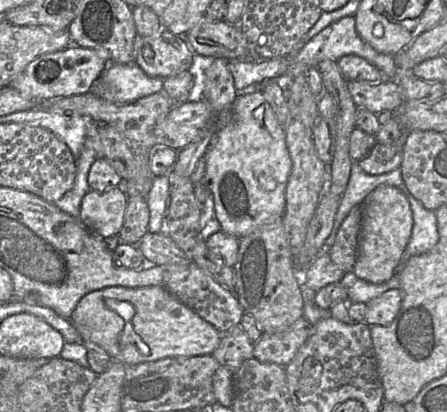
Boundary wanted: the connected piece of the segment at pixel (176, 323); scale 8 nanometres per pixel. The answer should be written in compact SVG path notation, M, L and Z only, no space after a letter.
M164 286L105 287L87 293L69 321L83 344L100 348L126 366L167 357L211 355L222 333L174 297Z

